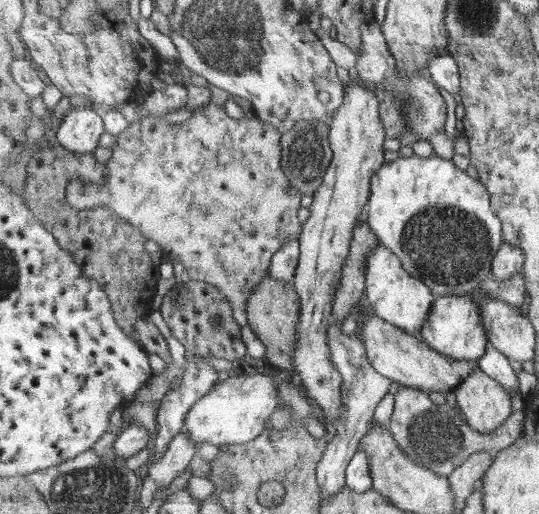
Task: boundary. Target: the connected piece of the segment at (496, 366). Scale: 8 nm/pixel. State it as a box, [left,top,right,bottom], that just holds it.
[477,342,519,396]

